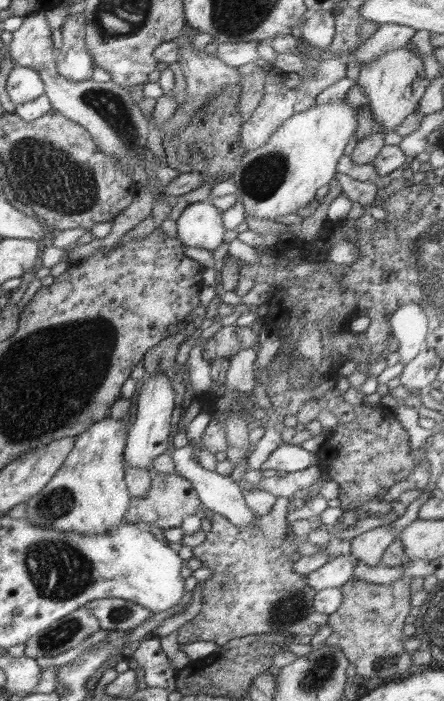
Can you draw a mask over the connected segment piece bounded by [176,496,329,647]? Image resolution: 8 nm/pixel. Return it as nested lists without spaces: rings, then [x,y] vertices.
[[[278,497],[272,510],[264,515],[254,517],[248,525],[236,526],[226,517],[213,513],[210,522],[212,529],[206,533],[201,543],[195,544],[193,556],[202,562],[202,567],[212,570],[212,578],[200,581],[202,585],[202,610],[190,622],[186,622],[176,632],[180,646],[197,641],[214,642],[220,647],[230,640],[269,633],[285,633],[291,636],[314,636],[321,628],[329,624],[329,616],[318,613],[313,606],[317,591],[307,584],[307,576],[294,569],[294,561],[282,553],[284,538],[290,532],[288,519],[292,499]]]

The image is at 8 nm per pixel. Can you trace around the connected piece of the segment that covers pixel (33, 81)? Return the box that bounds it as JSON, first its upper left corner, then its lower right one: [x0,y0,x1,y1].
[6,65,44,105]

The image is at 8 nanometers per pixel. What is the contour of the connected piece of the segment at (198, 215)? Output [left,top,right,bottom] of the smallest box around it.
[175,202,226,252]

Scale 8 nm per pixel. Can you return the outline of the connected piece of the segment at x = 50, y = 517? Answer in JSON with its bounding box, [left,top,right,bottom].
[26,416,131,533]

